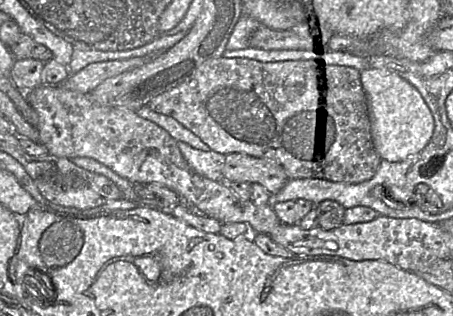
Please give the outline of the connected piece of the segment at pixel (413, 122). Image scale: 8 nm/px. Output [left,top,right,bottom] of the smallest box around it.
[361,68,434,162]

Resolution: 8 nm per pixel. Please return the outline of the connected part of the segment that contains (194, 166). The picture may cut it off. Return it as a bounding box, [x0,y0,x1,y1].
[178,142,225,181]

